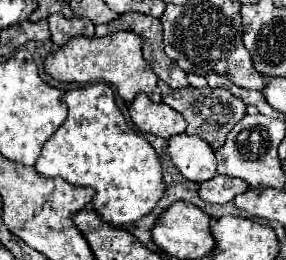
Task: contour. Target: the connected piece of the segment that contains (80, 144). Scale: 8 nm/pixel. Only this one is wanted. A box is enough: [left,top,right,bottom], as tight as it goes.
[34,83,164,225]

